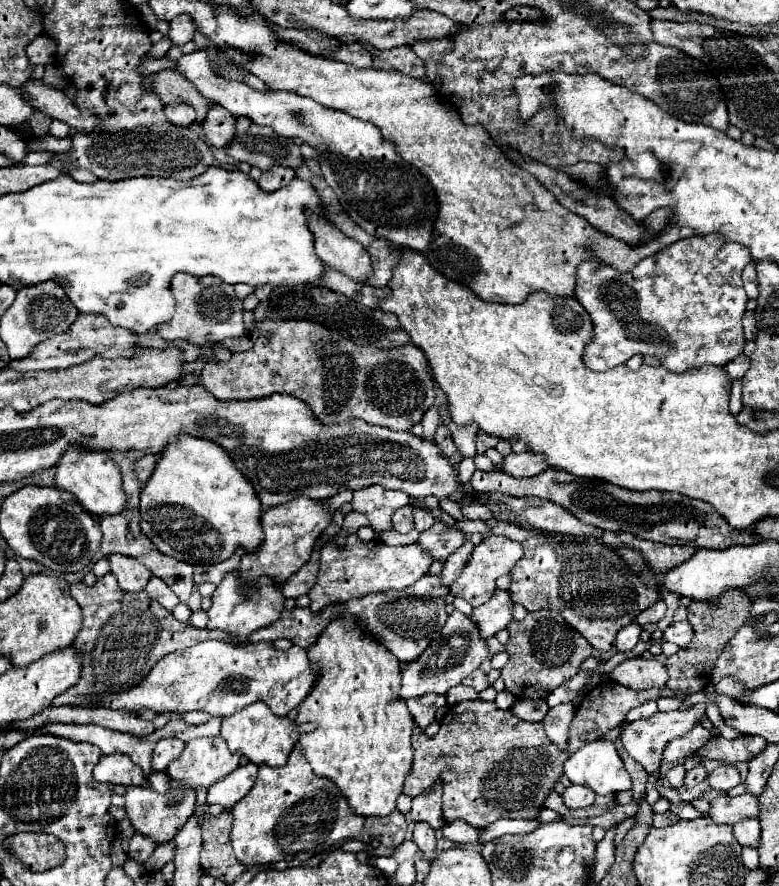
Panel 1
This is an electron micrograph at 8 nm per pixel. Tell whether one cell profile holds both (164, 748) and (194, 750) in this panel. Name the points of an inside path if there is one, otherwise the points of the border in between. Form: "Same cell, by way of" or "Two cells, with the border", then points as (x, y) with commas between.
Two cells, with the border (166, 771), (167, 767), (169, 766), (169, 763), (172, 763), (174, 760), (177, 760), (181, 756), (185, 743)

